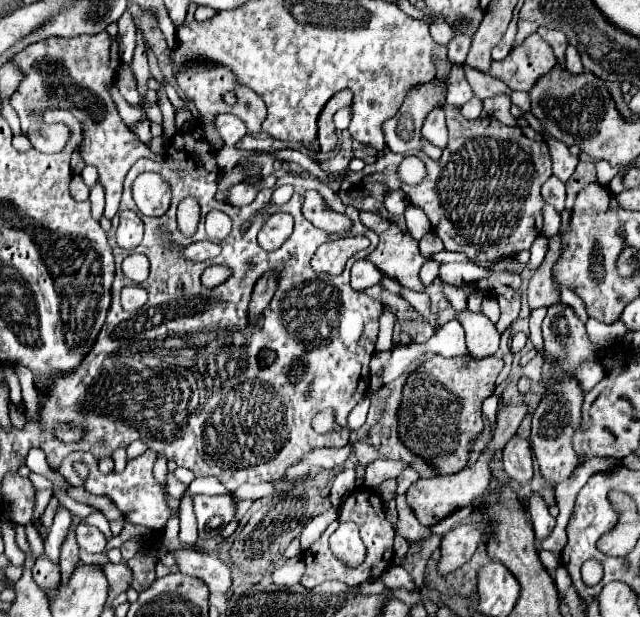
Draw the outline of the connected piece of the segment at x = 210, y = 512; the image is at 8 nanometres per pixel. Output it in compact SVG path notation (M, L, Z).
M229 494L223 496L193 496L195 516L201 538L215 538L227 522L233 520L235 504Z

